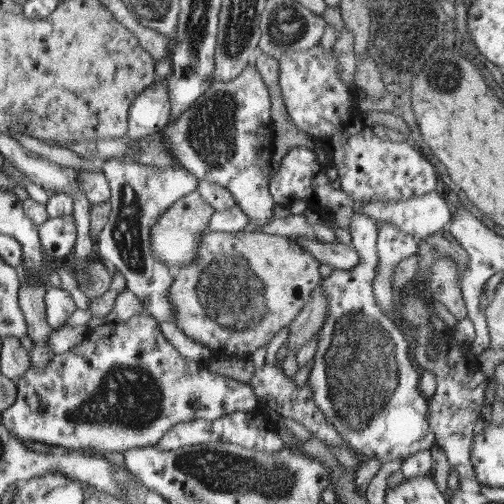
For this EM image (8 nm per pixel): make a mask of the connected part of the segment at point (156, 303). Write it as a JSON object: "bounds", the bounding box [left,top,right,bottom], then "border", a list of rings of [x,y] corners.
{"bounds":[95,158,200,322],"border":[[[110,158],[101,164],[103,173],[111,185],[111,212],[105,228],[95,240],[98,252],[105,265],[118,269],[130,289],[146,312],[158,322],[176,322],[174,302],[168,298],[168,289],[174,281],[174,273],[162,261],[156,259],[150,247],[150,232],[161,214],[164,214],[176,200],[193,193],[200,179],[184,168],[158,168],[130,162],[124,158]]]}

